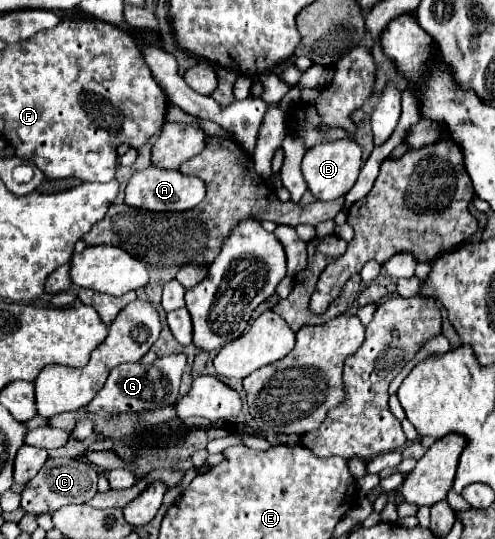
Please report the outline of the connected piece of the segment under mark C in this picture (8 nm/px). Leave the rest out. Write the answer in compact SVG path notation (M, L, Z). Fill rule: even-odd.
M49 458L43 470L25 486L21 494L21 508L31 514L51 514L67 504L85 504L97 494L97 472L87 460L75 458Z

